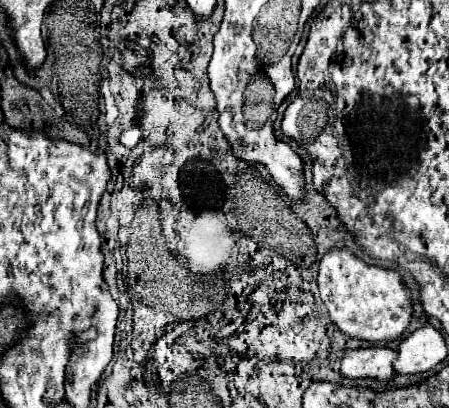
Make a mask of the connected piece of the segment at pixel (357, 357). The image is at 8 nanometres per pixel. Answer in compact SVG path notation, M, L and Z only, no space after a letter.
M389 347L345 351L341 359L341 375L349 379L377 379L381 383L387 383L397 375L393 367L395 359L397 351Z

